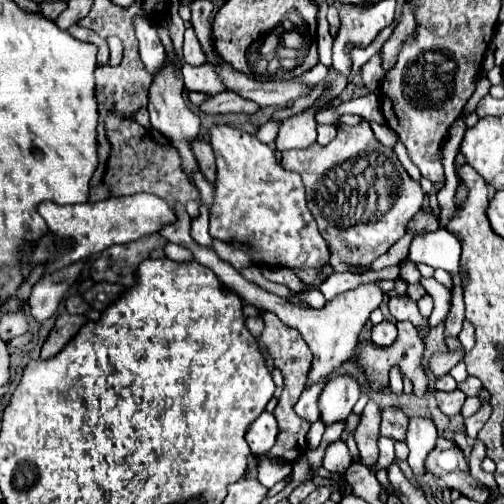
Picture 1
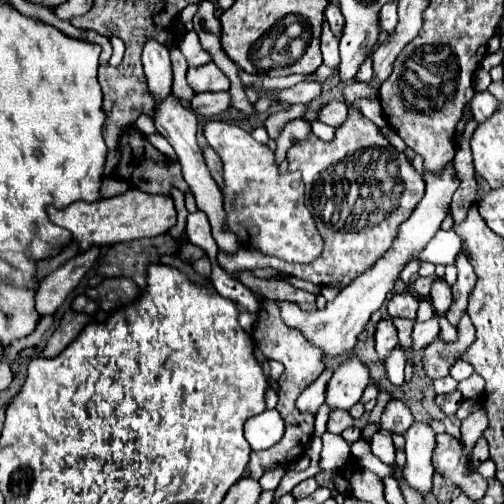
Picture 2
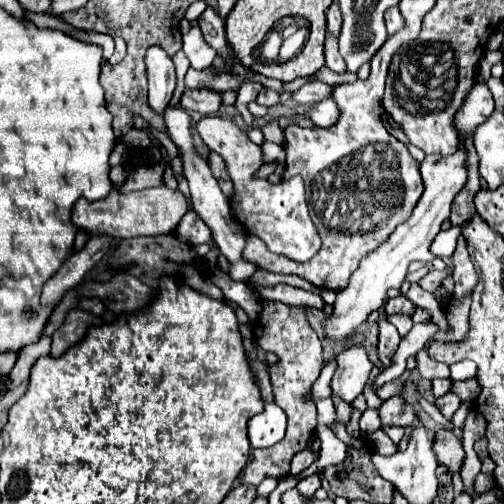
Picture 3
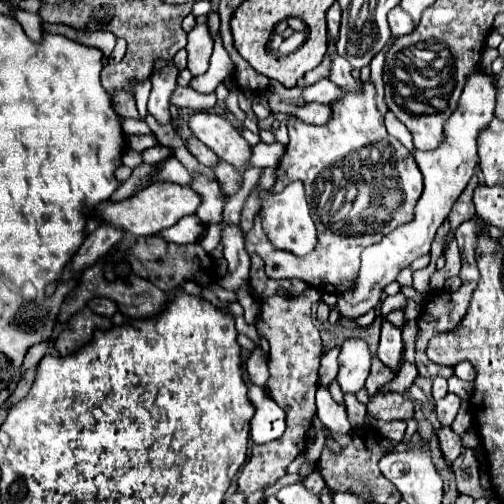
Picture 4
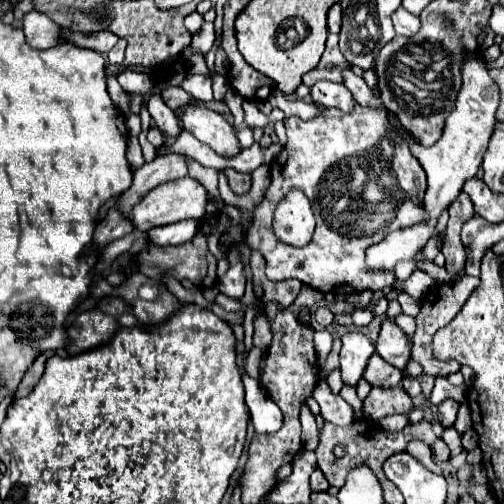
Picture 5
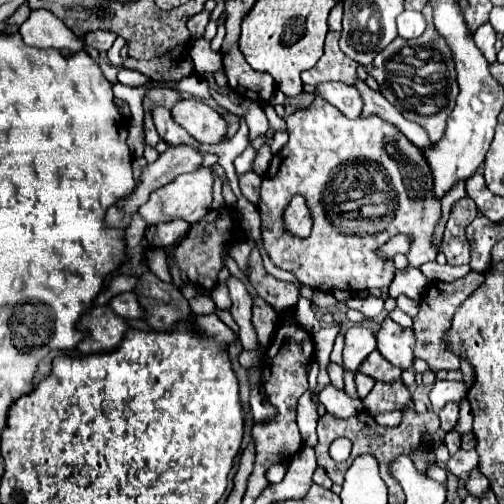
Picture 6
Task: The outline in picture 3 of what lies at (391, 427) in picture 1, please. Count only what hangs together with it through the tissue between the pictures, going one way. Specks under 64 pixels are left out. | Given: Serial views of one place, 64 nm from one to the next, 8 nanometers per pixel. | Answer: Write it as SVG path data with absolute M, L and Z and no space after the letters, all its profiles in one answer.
M392 396L388 400L382 402L382 406L378 408L380 420L384 426L410 426L416 420L414 408L402 398L402 396Z

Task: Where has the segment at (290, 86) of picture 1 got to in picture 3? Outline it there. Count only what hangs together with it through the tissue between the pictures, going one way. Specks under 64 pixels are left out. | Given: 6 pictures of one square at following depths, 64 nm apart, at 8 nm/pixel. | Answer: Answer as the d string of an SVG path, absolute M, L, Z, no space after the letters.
M316 80L316 82L304 84L300 90L296 90L292 98L294 98L296 102L300 102L300 104L312 106L312 104L322 102L322 100L328 98L330 94L332 94L332 86L330 86L330 84L324 84L324 82L320 82L320 80Z

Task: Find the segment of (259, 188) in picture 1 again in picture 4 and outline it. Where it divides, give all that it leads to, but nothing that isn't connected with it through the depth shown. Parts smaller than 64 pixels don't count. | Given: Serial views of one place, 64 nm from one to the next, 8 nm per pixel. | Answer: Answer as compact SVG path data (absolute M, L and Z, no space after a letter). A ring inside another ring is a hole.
M192 112L188 126L192 134L204 142L220 160L230 162L238 172L248 168L252 146L226 118L212 112ZM292 182L280 194L260 192L260 198L262 198L260 214L264 218L264 232L268 234L270 242L276 248L288 250L288 252L292 252L296 256L310 254L314 250L314 246L316 246L316 228L314 228L314 222L312 222L312 216L310 216L310 208L308 208L302 184Z

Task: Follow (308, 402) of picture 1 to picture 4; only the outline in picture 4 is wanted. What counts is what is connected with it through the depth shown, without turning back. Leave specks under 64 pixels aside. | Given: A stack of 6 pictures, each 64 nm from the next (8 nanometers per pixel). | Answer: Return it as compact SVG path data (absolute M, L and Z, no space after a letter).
M332 348L328 350L324 356L322 356L322 366L320 366L320 386L328 386L334 378L336 378L336 372L338 372L338 348Z

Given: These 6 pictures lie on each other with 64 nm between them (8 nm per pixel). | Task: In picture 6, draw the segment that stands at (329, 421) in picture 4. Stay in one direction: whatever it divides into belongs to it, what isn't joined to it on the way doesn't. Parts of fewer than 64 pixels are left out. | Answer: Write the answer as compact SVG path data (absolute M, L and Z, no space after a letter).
M326 386L320 392L320 402L324 404L326 412L332 412L338 418L350 418L358 412L362 412L362 400L360 398L352 398L344 392L344 388L334 388L334 386Z

